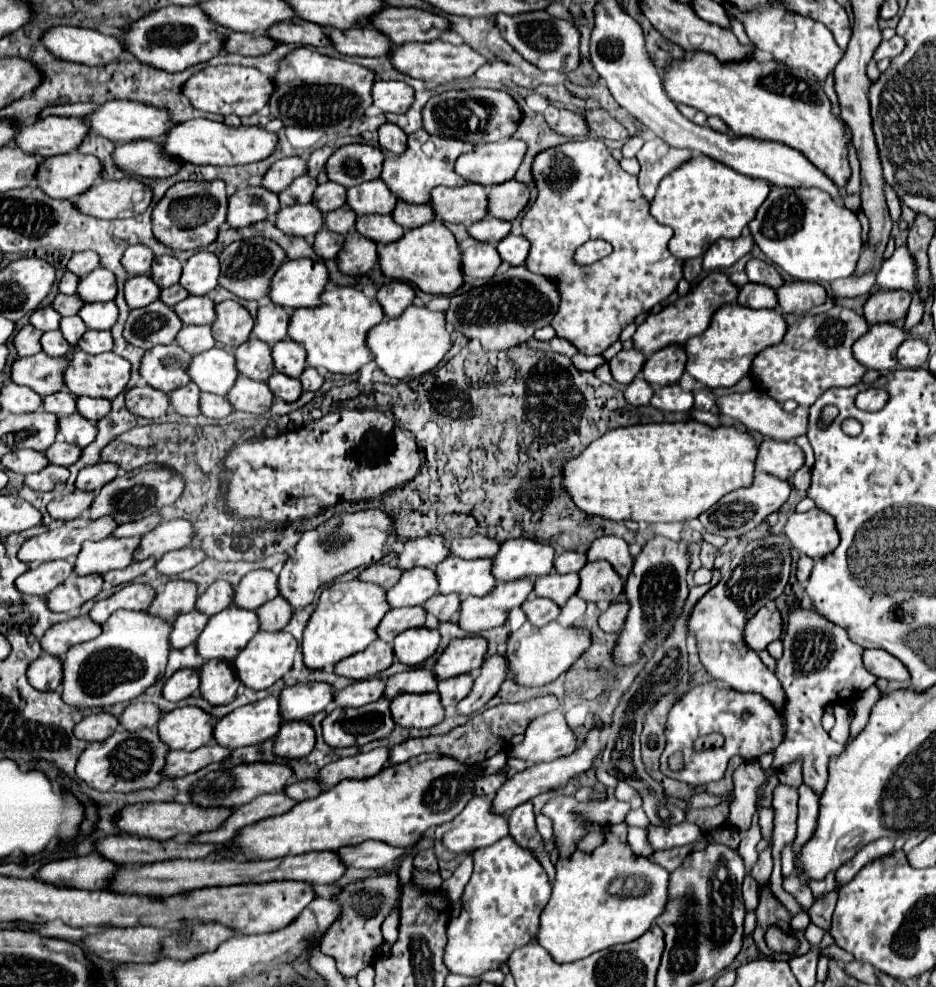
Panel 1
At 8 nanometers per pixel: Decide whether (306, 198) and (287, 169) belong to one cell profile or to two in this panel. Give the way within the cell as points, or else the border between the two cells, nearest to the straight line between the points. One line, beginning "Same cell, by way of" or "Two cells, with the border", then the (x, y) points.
Two cells, with the border (279, 193), (286, 191), (286, 188), (289, 188), (290, 184), (293, 184), (295, 179), (298, 179), (300, 176), (307, 175)

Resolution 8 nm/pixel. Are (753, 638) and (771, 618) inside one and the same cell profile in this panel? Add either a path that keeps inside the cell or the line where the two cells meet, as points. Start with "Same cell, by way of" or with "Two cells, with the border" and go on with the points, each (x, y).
Same cell, by way of (763, 627)

